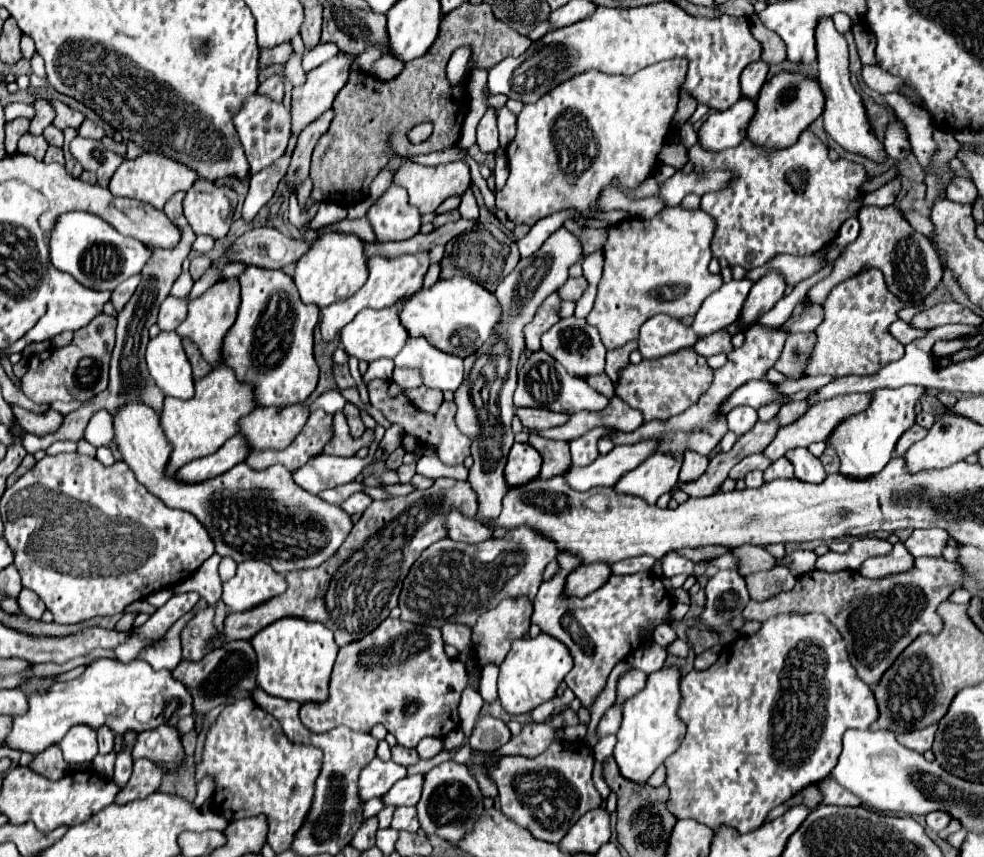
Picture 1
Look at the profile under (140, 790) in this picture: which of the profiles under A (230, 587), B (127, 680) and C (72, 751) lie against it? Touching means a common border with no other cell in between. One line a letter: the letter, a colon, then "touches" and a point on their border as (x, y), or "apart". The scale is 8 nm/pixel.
A: apart
B: apart
C: apart

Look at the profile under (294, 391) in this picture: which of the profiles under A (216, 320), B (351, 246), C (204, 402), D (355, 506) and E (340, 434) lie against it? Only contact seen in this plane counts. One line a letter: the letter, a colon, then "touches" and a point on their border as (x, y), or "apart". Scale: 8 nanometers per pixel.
A: touches (234, 321)
B: touches (299, 296)
C: touches (241, 382)
D: apart
E: apart

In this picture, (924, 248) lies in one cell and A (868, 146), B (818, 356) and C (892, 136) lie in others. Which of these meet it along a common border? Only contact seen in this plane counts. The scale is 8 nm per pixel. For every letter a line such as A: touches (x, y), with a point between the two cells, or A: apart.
A: apart
B: touches (885, 283)
C: apart

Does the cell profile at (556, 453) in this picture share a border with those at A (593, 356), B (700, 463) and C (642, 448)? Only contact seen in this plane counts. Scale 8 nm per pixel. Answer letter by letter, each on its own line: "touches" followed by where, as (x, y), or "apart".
A: apart
B: apart
C: touches (566, 469)

